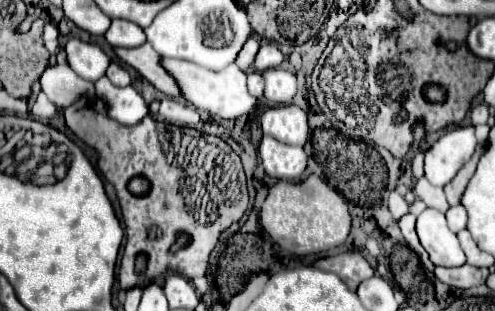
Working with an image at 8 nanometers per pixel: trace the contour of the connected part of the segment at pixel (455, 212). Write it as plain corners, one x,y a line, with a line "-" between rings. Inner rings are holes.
455,205
455,207
449,207
447,211
447,223
449,223
449,229
453,233
459,233
461,229
467,227
467,211
463,205

